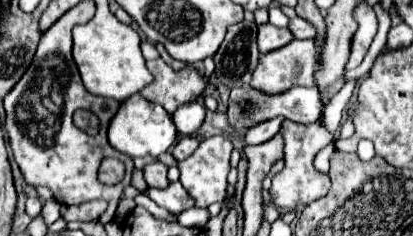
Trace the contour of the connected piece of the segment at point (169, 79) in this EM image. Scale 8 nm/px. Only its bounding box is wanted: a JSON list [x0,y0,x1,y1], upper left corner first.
[141,59,209,113]

